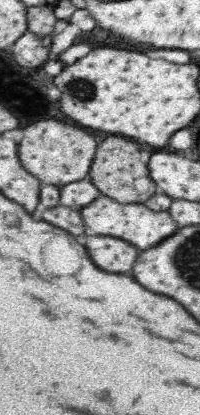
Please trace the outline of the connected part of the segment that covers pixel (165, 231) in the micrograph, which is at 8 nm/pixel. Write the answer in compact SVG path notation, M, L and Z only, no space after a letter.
M99 196L93 204L83 208L81 214L83 214L87 228L93 234L123 238L141 250L147 250L177 232L177 224L167 212L153 212L143 204L119 204L119 202L113 202L111 198L105 198L105 196Z

